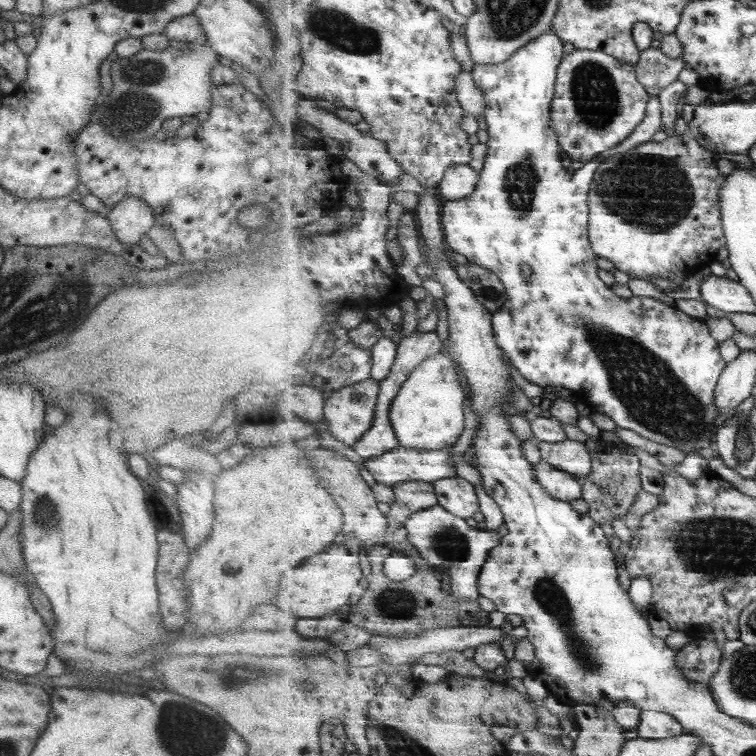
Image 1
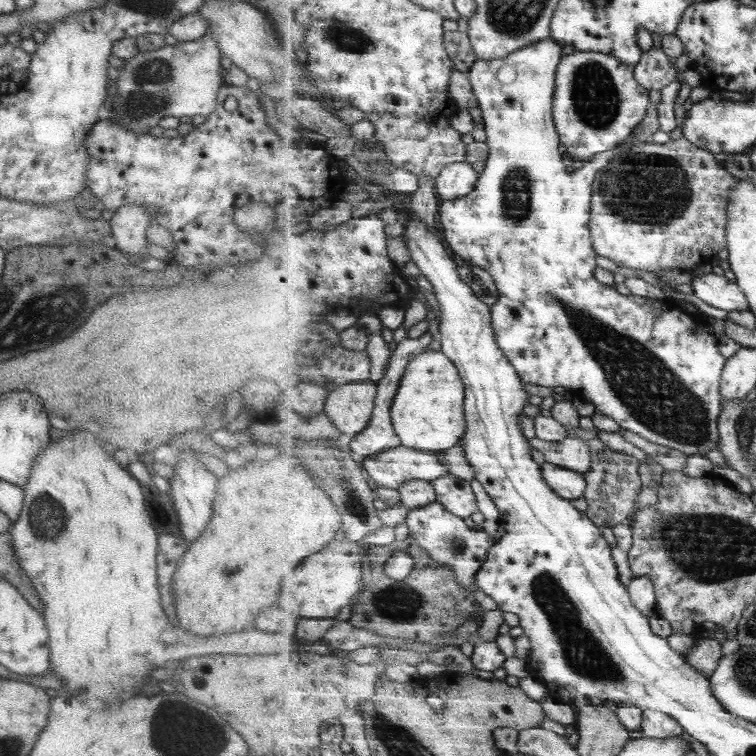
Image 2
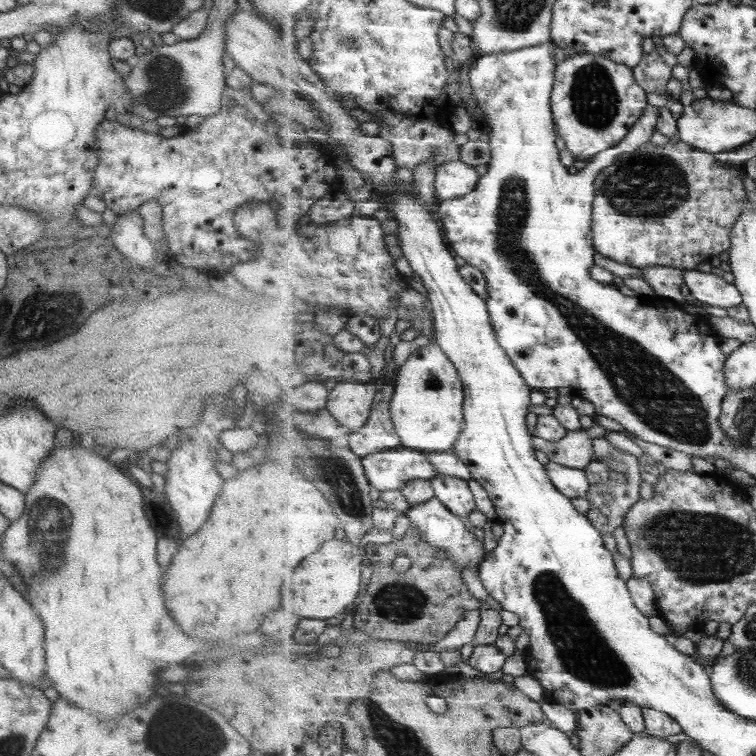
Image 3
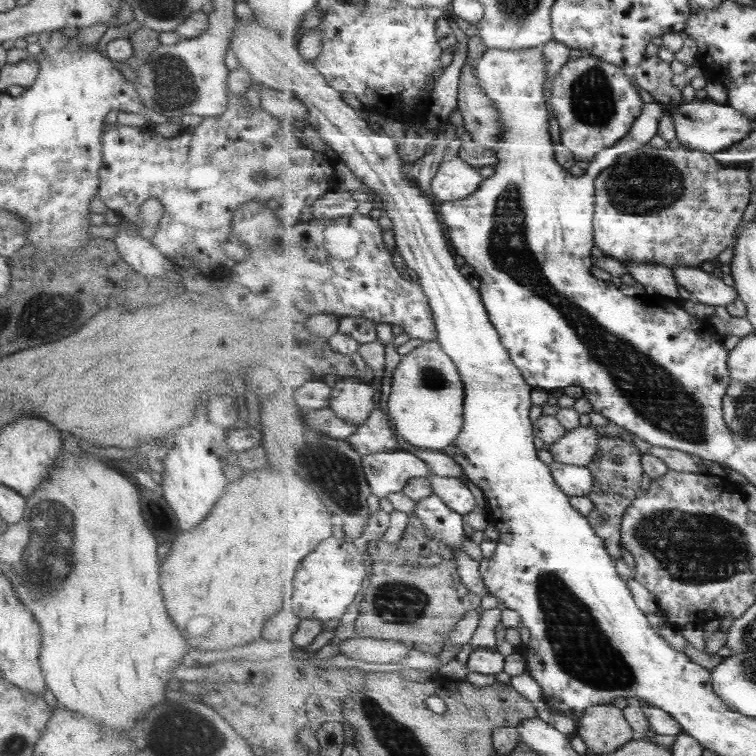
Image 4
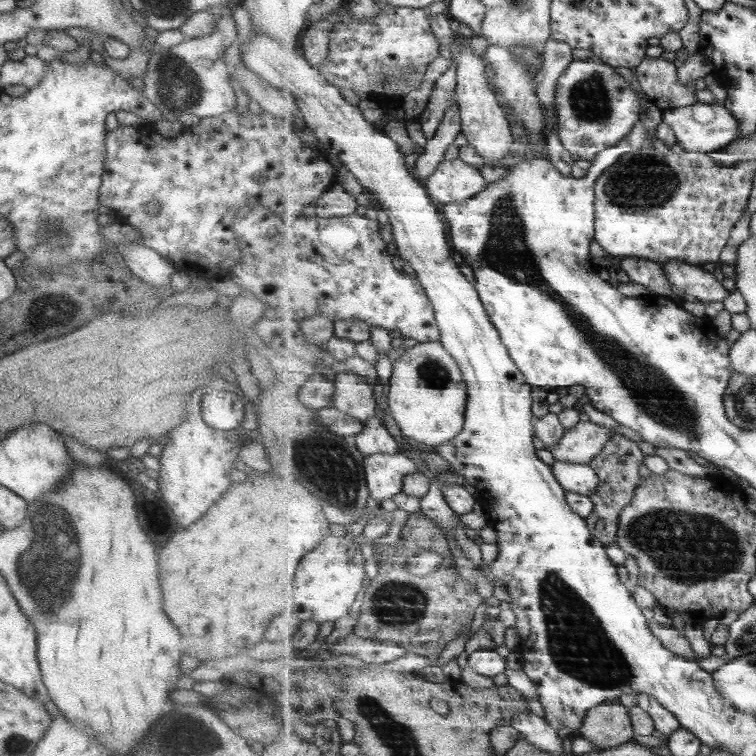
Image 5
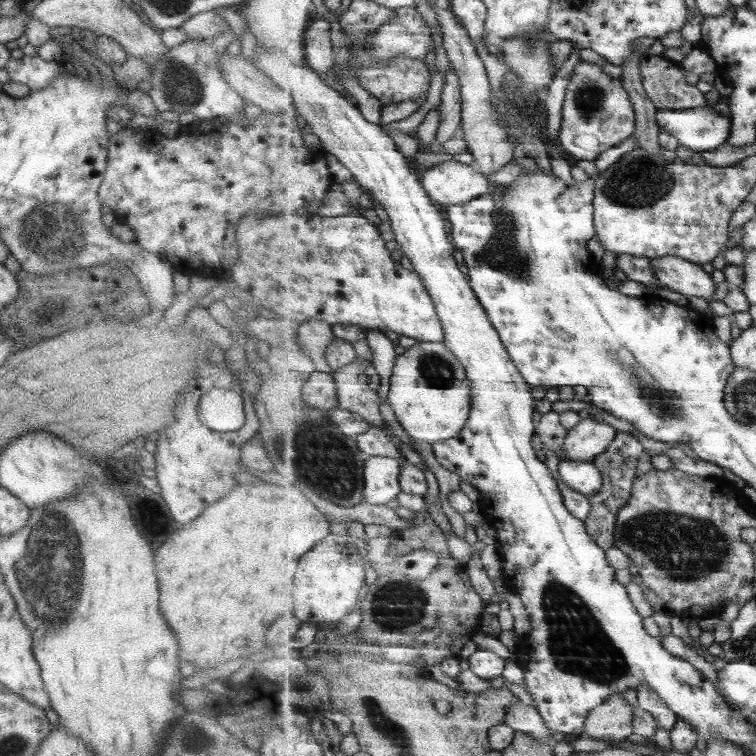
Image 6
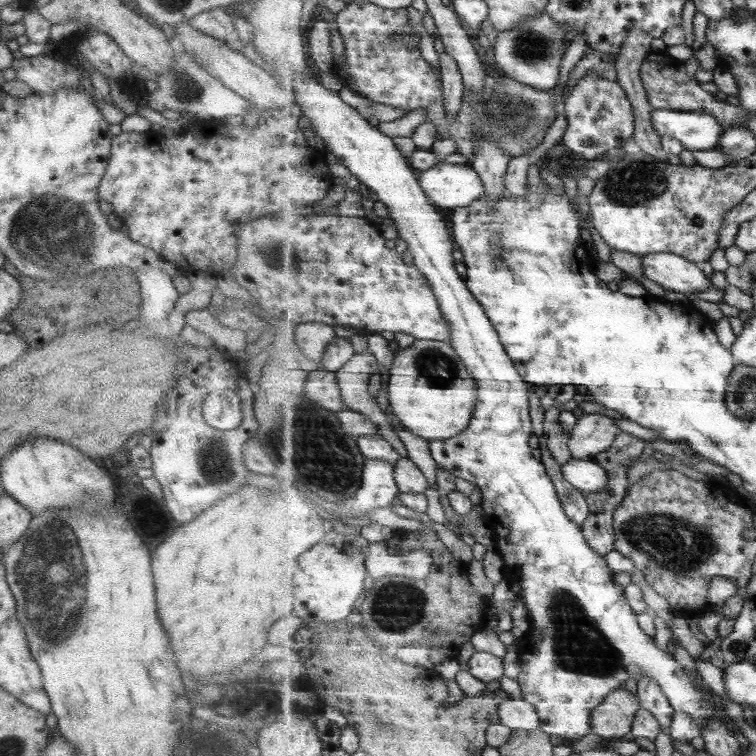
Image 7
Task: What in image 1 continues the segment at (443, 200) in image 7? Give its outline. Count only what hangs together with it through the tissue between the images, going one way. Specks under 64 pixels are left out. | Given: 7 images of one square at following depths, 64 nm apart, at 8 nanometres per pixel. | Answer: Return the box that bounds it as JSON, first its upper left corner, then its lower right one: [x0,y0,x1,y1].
[439,164,480,203]

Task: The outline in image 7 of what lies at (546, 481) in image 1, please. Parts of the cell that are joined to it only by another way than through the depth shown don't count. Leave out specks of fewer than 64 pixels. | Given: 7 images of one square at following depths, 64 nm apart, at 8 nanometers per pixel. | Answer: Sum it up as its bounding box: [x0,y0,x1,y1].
[562,459,609,495]

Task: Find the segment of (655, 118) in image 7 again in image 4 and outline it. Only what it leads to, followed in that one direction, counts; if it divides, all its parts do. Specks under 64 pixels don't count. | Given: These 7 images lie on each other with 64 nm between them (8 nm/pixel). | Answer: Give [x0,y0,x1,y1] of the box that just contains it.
[668,99,752,153]

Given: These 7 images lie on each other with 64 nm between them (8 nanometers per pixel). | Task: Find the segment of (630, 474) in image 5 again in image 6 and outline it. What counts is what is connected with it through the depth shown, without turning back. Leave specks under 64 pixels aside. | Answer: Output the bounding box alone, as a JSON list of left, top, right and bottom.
[586,431,645,552]

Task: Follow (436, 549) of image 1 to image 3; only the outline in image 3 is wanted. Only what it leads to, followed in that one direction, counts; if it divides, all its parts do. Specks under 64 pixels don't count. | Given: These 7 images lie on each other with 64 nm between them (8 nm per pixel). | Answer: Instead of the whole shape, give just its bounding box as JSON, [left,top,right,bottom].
[407,496,487,570]

